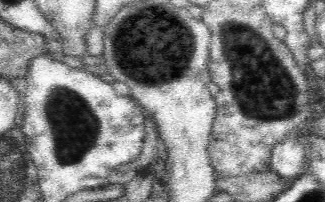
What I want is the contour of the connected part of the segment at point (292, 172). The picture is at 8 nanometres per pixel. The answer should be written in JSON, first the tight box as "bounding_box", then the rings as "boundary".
{"bounding_box":[269,138,307,180],"boundary":[[[295,138],[295,140],[285,140],[277,144],[271,152],[269,168],[277,172],[279,178],[283,180],[297,180],[301,178],[307,162],[307,140],[305,138]]]}

